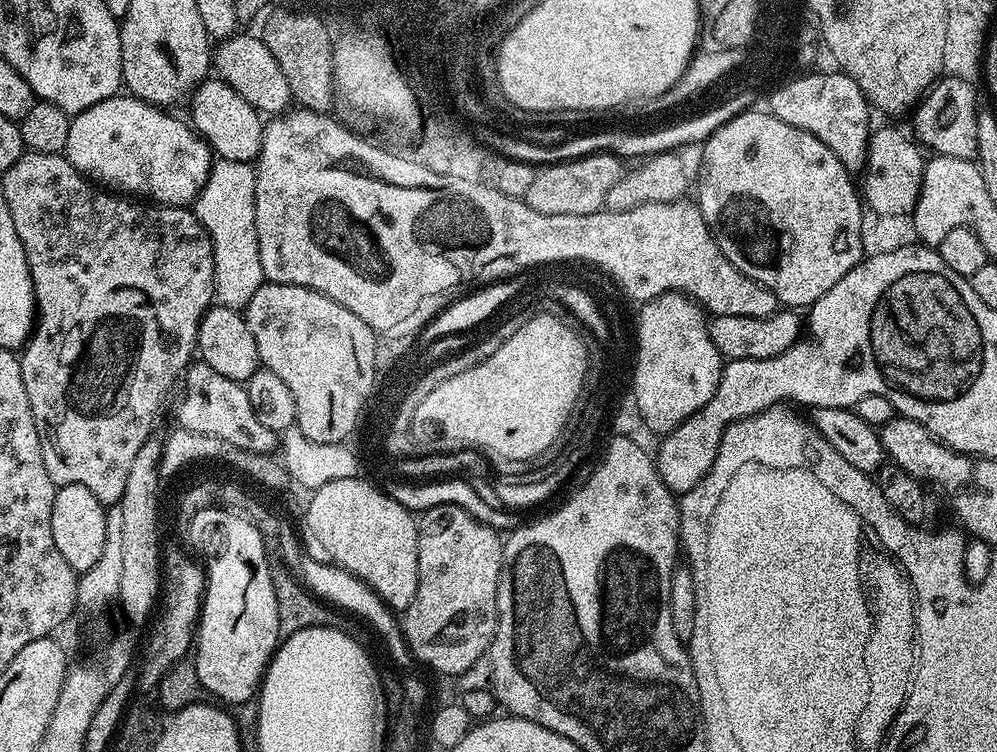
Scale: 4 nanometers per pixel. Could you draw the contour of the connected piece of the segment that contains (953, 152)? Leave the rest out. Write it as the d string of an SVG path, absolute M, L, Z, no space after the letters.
M941 75L911 113L911 131L915 139L925 149L933 148L931 151L937 156L975 161L978 154L978 114L981 111L976 105L976 88L975 83L962 78Z

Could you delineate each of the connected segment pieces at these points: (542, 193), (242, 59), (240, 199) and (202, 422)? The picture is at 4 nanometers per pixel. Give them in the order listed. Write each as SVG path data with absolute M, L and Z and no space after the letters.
M597 152L591 156L578 156L565 159L563 162L552 162L549 168L540 168L536 173L530 190L522 197L538 214L551 216L577 216L578 214L594 214L605 207L608 195L616 188L624 168L621 157L611 152Z
M237 34L219 41L212 53L212 68L219 79L224 80L234 90L238 90L238 94L242 94L242 98L246 98L246 102L250 102L250 106L254 106L261 114L283 114L289 111L293 103L292 91L286 82L286 74L282 74L282 66L274 62L274 54L270 54L270 50L264 45L259 35Z
M217 159L208 174L208 180L205 181L200 193L196 195L194 211L208 232L212 243L215 299L225 308L235 308L242 312L254 296L255 291L265 283L261 255L258 254L255 167L251 163Z
M193 362L188 365L183 377L182 388L184 384L184 393L180 396L180 405L176 408L176 424L179 427L197 432L198 434L210 434L214 438L218 438L221 445L227 446L229 449L235 450L238 447L250 452L271 453L271 448L278 444L278 434L274 430L270 430L267 426L262 426L262 422L258 422L258 417L254 414L254 410L248 401L247 387L241 381L231 380L218 374L218 370L210 370L210 366L206 366L203 362Z

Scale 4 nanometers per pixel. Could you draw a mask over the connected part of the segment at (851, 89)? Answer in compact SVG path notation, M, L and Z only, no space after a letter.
M839 70L832 72L812 72L809 76L800 76L789 84L784 84L772 97L767 107L773 116L814 134L846 166L849 174L860 174L868 163L868 138L874 131L874 124L868 121L870 105L863 90L846 73Z

